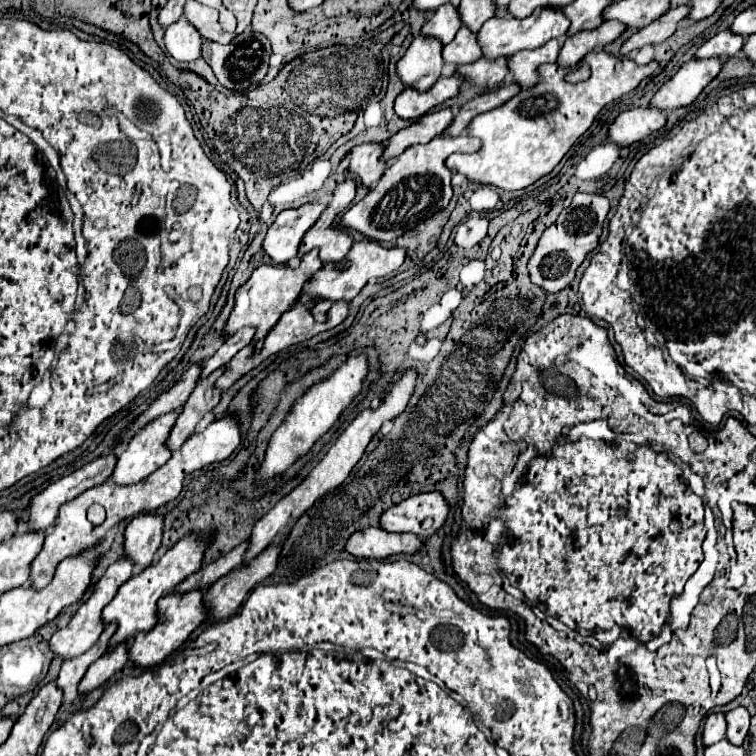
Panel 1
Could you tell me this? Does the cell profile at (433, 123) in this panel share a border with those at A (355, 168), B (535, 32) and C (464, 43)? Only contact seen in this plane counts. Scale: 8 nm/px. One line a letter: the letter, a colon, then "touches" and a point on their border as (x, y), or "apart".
A: touches (381, 154)
B: apart
C: apart

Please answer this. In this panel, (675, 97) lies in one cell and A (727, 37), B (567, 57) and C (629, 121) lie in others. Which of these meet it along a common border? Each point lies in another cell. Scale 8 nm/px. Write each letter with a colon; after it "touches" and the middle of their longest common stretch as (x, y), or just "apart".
A: touches (710, 57)
B: apart
C: touches (658, 109)

